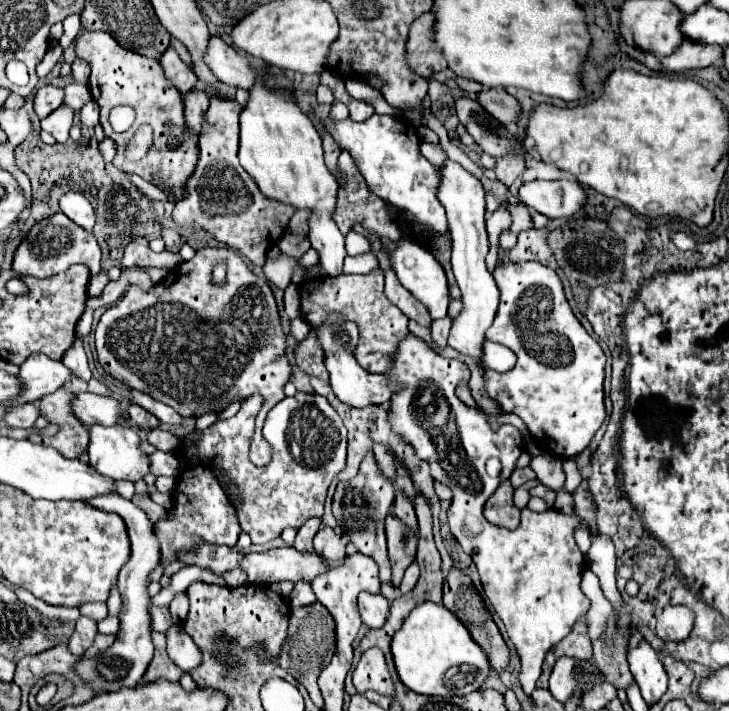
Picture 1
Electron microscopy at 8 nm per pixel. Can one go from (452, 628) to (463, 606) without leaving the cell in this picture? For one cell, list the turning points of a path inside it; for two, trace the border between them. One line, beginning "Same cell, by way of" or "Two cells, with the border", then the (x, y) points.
Two cells, with the border (443, 604), (463, 623), (473, 641), (476, 641), (481, 646), (492, 671)

